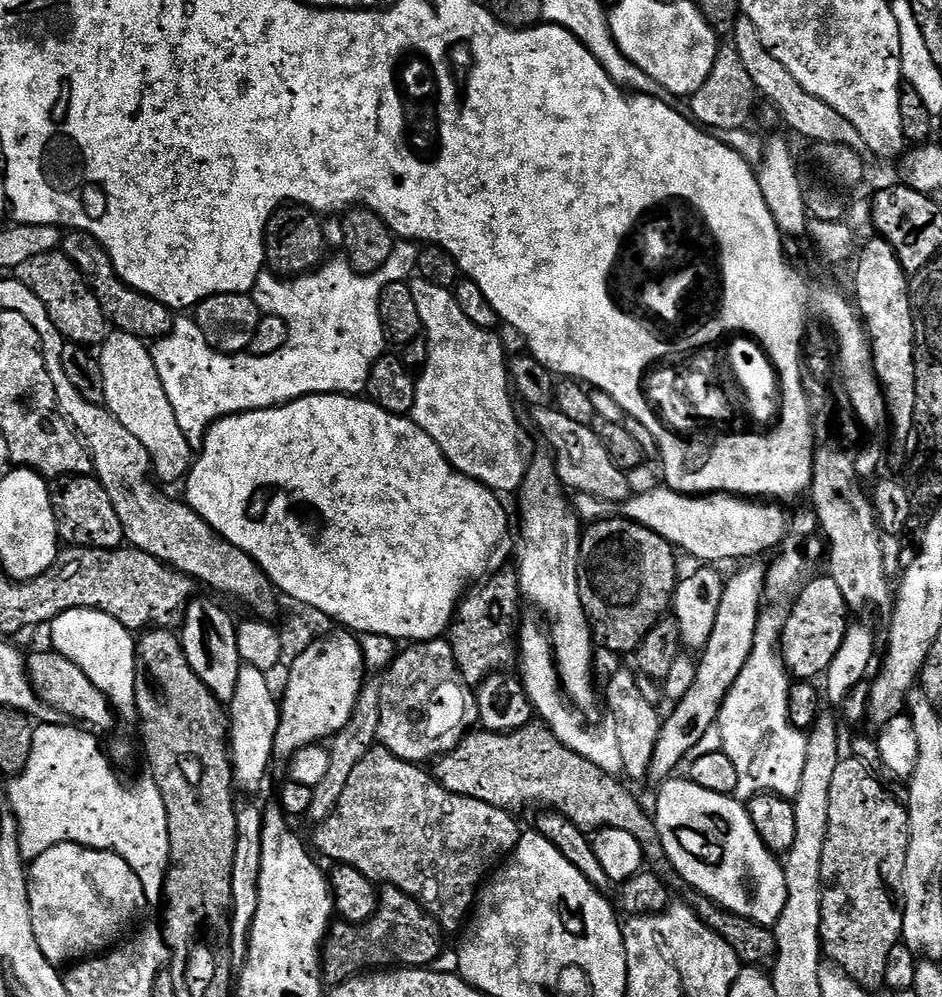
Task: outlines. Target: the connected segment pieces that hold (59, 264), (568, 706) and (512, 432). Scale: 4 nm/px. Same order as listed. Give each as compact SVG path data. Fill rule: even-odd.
M57 250L50 254L37 254L34 258L22 262L22 266L15 268L14 276L15 279L21 280L27 288L34 290L34 294L38 294L38 302L42 302L42 306L46 306L46 314L50 316L50 322L54 322L57 333L61 337L64 335L65 341L85 346L103 344L104 337L110 331L110 325L102 314L102 306L98 306L98 298L94 298L90 286L78 270L78 266L74 266L74 262L70 262L70 258L66 258L63 251Z
M528 620L518 628L518 679L523 684L526 694L530 698L535 715L548 729L556 735L558 742L562 742L570 750L582 754L594 766L611 776L619 777L623 773L622 754L618 751L618 738L616 729L611 726L605 728L587 728L584 725L583 711L577 710L568 696L565 695L564 687L560 682L559 670L556 668L556 656L553 652L552 637L547 631L544 632Z
M419 278L410 284L414 303L418 306L418 318L422 318L423 339L428 342L428 361L416 381L416 401L410 419L430 438L434 438L442 454L459 472L485 484L497 494L515 493L524 484L529 461L524 460L524 448L520 445L520 424L516 421L516 408L512 405L513 389L509 379L509 357L504 356L504 344L495 331L475 325L462 312L453 289L434 286Z

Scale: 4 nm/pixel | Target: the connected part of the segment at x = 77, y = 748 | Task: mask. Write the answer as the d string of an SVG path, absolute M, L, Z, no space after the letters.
M68 722L58 724L37 723L33 727L34 746L30 750L30 759L26 766L8 783L8 802L12 808L11 815L20 833L20 849L25 861L37 860L46 850L59 844L78 843L87 848L97 848L103 852L118 854L128 863L130 870L138 874L142 882L144 899L149 905L161 903L164 895L164 879L168 873L170 858L170 830L166 822L166 802L151 778L145 779L144 792L140 788L124 788L122 781L116 777L113 761L109 753L100 749L100 744L88 730L75 732Z

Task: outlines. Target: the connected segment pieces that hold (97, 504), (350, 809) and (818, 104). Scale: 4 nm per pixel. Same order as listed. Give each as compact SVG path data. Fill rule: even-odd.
M95 475L61 476L51 481L50 491L56 534L65 545L74 548L119 548L125 543L122 522L118 522L114 502L110 502L110 494L106 494L102 482Z
M377 746L371 748L366 754L366 758L362 758L362 762L358 762L358 766L354 766L354 771L352 771L350 778L346 781L346 790L342 790L342 798L338 798L332 813L315 825L316 833L312 836L313 845L311 844L311 847L321 857L323 857L322 855L329 856L332 862L336 864L349 864L358 870L362 870L362 874L366 874L366 878L370 878L372 883L377 886L397 888L405 892L406 895L413 896L415 900L420 902L420 907L425 908L439 922L441 929L449 930L448 928L456 927L459 929L469 919L486 877L497 865L507 861L512 853L515 852L522 835L522 828L516 825L517 817L513 813L502 810L498 806L490 806L490 802L478 802L478 798L466 798L462 794L454 794L450 790L443 788L436 781L436 777L431 771L424 771L428 770L425 770L419 764L412 764L409 760L398 758L386 747Z
M741 15L737 19L735 36L734 47L742 58L747 73L753 79L757 93L763 99L764 96L768 99L767 103L776 109L779 117L785 120L798 135L819 144L845 144L857 150L865 147L862 134L858 134L858 130L854 130L854 126L850 126L850 122L846 122L846 118L842 118L838 110L826 106L822 98L814 98L814 94L806 94L798 78L794 78L794 74L790 74L790 70L786 70L786 66L782 66L782 62L778 62L778 58L774 58L774 54L770 54L766 46L762 46L762 38L758 38L758 30L748 16Z

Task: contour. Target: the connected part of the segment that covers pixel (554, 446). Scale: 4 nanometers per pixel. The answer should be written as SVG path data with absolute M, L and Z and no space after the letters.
M556 407L535 409L536 424L548 443L547 451L556 461L556 472L560 475L560 483L565 489L582 496L596 496L605 502L623 502L633 495L628 485L628 473L618 467L610 458L606 446L597 438L595 432L587 424L573 422L566 418Z

